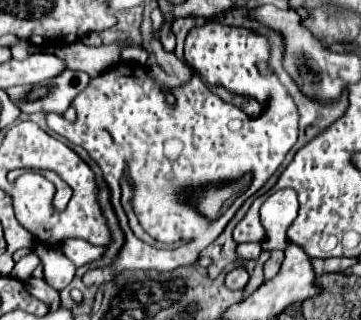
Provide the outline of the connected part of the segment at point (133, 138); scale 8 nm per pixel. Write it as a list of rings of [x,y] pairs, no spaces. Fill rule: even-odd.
[[[205,23],[187,33],[183,59],[185,65],[193,69],[193,77],[185,85],[169,91],[177,99],[175,107],[165,103],[165,91],[153,81],[147,67],[139,63],[118,63],[106,73],[92,78],[86,89],[73,99],[77,111],[75,121],[67,121],[61,113],[45,115],[49,129],[73,145],[81,145],[101,167],[103,177],[111,187],[113,209],[125,233],[125,245],[117,261],[111,267],[87,271],[83,275],[85,285],[101,285],[125,269],[171,271],[195,263],[201,249],[221,235],[243,201],[265,185],[297,141],[297,105],[271,67],[271,43],[265,35],[259,35],[253,29]],[[219,85],[231,93],[259,99],[263,113],[257,119],[251,119],[239,107],[221,101],[211,93],[211,87]],[[125,167],[135,183],[133,209],[139,223],[155,241],[163,243],[163,247],[153,247],[137,239],[129,227],[120,202]],[[245,173],[253,175],[249,189],[237,197],[217,221],[205,219],[185,203],[191,191],[185,191],[183,195],[183,189],[237,179]]]

